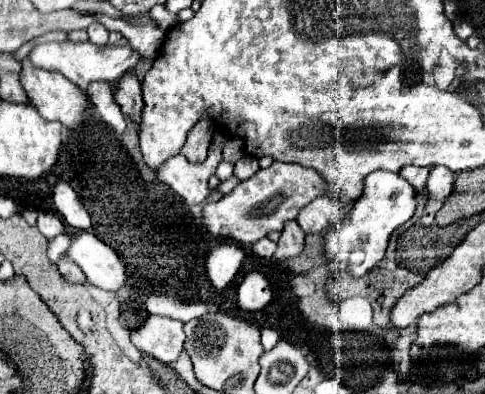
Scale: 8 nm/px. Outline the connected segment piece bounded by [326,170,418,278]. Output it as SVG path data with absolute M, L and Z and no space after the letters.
M386 170L372 172L370 176L366 176L362 196L356 200L354 208L346 214L340 228L326 236L326 254L332 260L346 260L348 272L352 276L356 278L364 276L370 268L374 268L384 258L392 232L404 222L408 222L416 212L416 204L418 204L416 196L418 190L400 174Z

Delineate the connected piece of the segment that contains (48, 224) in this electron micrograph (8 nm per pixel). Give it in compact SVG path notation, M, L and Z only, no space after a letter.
M40 212L38 220L36 220L36 226L46 240L52 240L58 234L64 232L64 222L56 212Z

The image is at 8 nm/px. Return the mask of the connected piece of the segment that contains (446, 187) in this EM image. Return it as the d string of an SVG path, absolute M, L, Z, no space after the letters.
M432 166L428 178L428 196L432 200L446 200L454 192L454 178L456 174L446 166Z

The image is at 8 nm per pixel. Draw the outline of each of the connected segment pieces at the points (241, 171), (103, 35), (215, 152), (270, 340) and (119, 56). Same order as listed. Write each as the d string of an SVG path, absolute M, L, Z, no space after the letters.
M244 154L244 156L234 164L234 176L236 176L236 178L240 178L240 180L250 178L250 176L252 176L252 174L256 174L258 170L260 170L258 160L256 160L256 158L252 158L250 154Z
M94 22L94 24L90 24L86 30L88 30L88 38L90 38L92 44L96 44L96 46L106 46L106 44L108 44L108 34L110 34L110 32L108 32L102 24Z
M214 144L210 148L210 156L202 164L190 164L182 154L178 154L158 170L158 178L176 190L186 204L200 204L210 194L208 178L214 174L220 160L222 144Z
M262 328L262 346L264 346L264 350L270 350L278 340L280 340L278 330L274 330L274 328Z
M52 42L52 44L38 44L30 52L30 60L36 68L50 68L60 74L64 74L68 80L72 80L78 88L86 90L90 82L104 80L104 82L114 82L122 78L126 72L130 72L140 60L142 54L136 52L132 46L106 46L106 48L94 48L90 42Z

